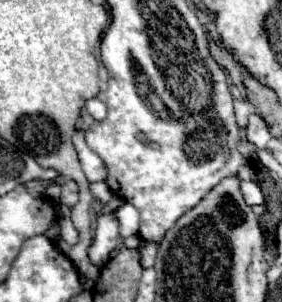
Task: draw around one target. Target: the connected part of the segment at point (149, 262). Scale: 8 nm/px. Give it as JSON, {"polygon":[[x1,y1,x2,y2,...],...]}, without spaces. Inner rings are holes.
{"polygon":[[142,242,142,246,140,246,140,254,142,254,142,266,144,266,144,268,154,266,158,246,160,246,158,242]]}

